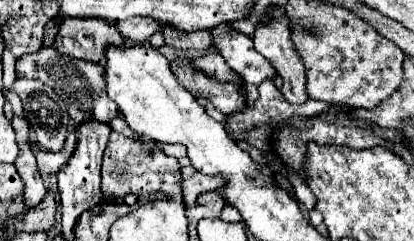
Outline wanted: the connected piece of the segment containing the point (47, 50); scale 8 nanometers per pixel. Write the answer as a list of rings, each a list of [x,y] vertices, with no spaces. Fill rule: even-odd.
[[[44,47],[42,51],[24,55],[24,59],[20,59],[20,63],[16,63],[16,73],[18,73],[18,77],[38,79],[62,93],[68,93],[68,113],[70,113],[70,119],[76,123],[86,123],[86,121],[110,123],[120,113],[116,103],[112,103],[112,99],[108,99],[104,67],[100,67],[96,63],[68,57],[60,51],[56,51],[54,47]]]

